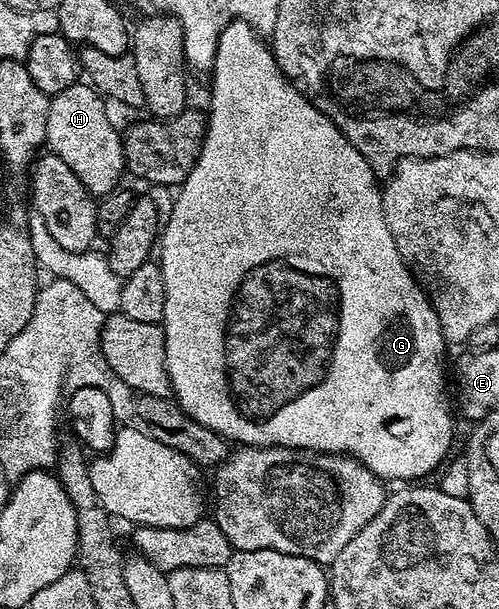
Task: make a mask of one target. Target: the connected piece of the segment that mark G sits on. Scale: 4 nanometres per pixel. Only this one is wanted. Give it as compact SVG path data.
M237 20L230 23L220 33L216 59L213 60L210 67L211 74L212 107L207 107L206 110L208 130L204 134L204 143L194 168L175 191L170 222L166 224L158 239L158 265L166 284L166 308L164 309L164 321L162 323L164 343L166 344L166 368L170 376L174 401L194 420L198 420L198 424L206 424L206 428L218 432L232 444L239 444L240 446L289 446L299 450L320 450L324 454L347 454L349 458L357 458L363 466L370 468L370 472L374 472L382 480L389 480L388 478L427 479L424 477L431 470L437 469L436 471L439 471L441 469L440 461L447 456L448 449L452 446L452 410L454 414L454 406L450 401L449 387L448 390L444 387L444 349L446 349L446 343L431 300L428 299L416 277L409 272L408 266L398 252L398 244L394 244L394 236L390 232L382 212L381 183L370 168L368 161L362 156L362 152L358 152L358 148L354 148L354 144L350 144L350 140L346 140L344 133L316 107L316 103L308 100L304 91L297 90L288 81L288 77L281 72L276 57L272 55L269 43L261 35L257 34L256 29L249 22Z

